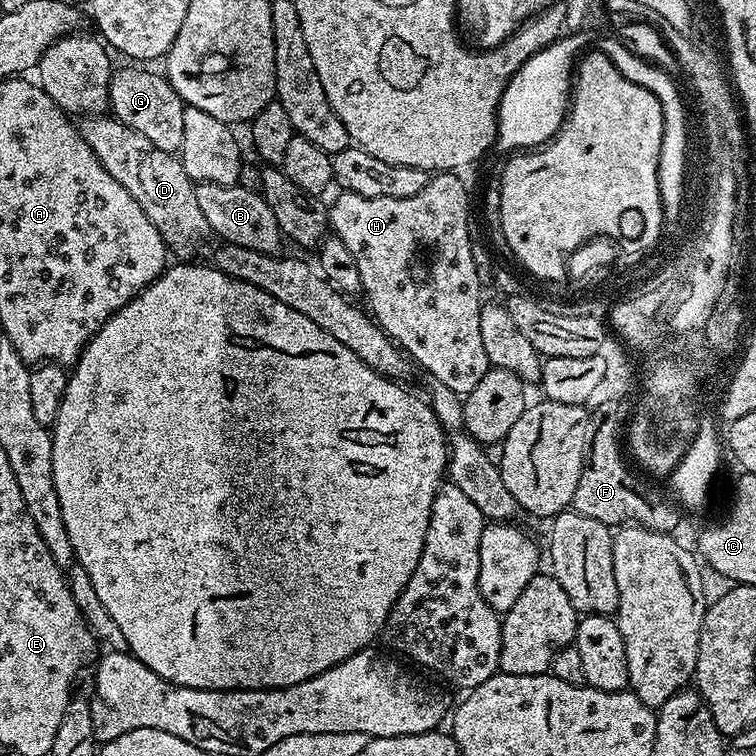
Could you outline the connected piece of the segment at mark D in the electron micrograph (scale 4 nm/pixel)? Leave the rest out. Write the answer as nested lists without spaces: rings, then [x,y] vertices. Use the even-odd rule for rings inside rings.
[[[108,114],[81,119],[78,127],[82,138],[94,150],[98,162],[106,166],[106,174],[118,182],[146,210],[146,218],[154,222],[158,234],[162,234],[169,253],[177,261],[188,262],[210,236],[210,229],[202,209],[198,207],[196,184],[186,174],[179,155],[158,150],[150,138],[130,130],[122,121]]]

